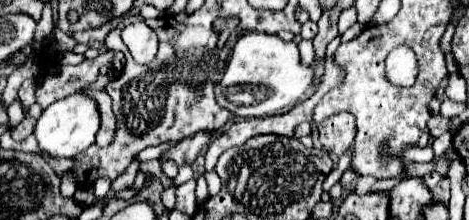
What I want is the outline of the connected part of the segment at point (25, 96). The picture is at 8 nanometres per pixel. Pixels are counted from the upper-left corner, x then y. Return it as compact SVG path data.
M33 79L23 81L23 85L19 87L19 99L23 103L23 109L35 103L35 81Z

